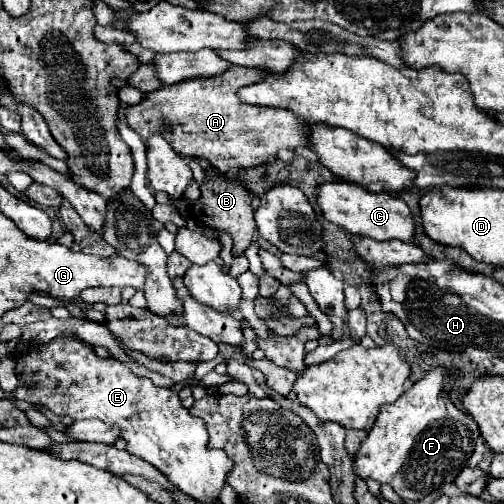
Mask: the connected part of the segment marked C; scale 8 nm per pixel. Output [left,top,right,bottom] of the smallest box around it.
[318,182,416,242]

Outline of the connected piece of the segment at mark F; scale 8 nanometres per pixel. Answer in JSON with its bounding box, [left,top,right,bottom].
[352,370,480,502]

